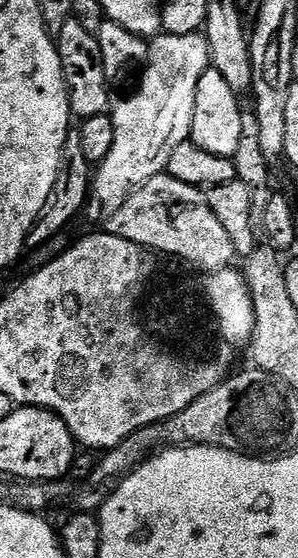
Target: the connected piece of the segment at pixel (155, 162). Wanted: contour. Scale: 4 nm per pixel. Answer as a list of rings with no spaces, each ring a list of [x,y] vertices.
[[[160,33],[150,39],[139,91],[124,102],[116,101],[110,111],[113,148],[109,148],[109,156],[94,171],[86,217],[102,219],[117,212],[135,190],[166,171],[173,148],[190,139],[197,84],[210,66],[211,49],[202,33],[189,36]]]

